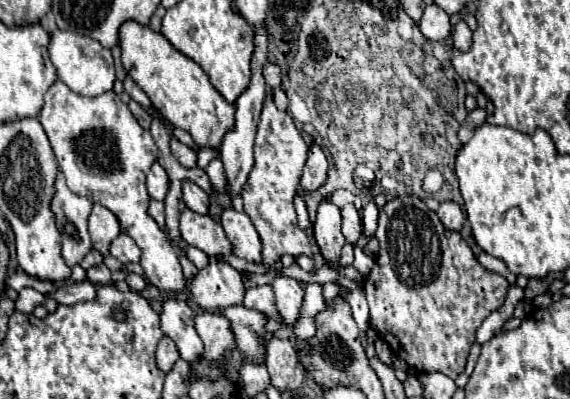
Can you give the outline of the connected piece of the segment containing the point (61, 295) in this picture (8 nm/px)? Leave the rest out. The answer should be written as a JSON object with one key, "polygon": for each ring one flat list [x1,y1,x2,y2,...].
{"polygon":[[85,280,85,282,73,282,73,284,65,282,57,290,53,290,49,296,55,298,59,304,71,306,71,304,77,304,77,302,93,300,95,298,95,286,89,280]]}

